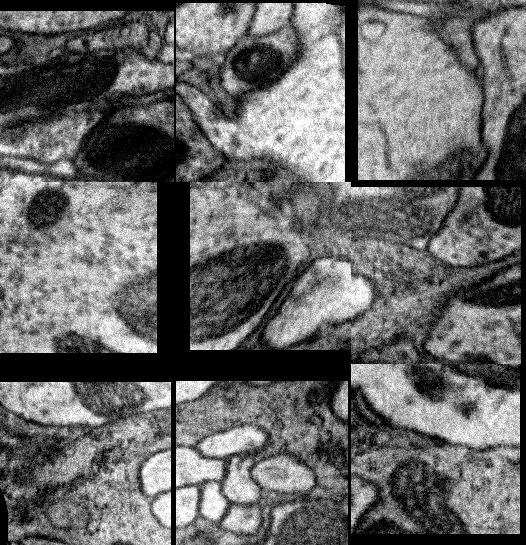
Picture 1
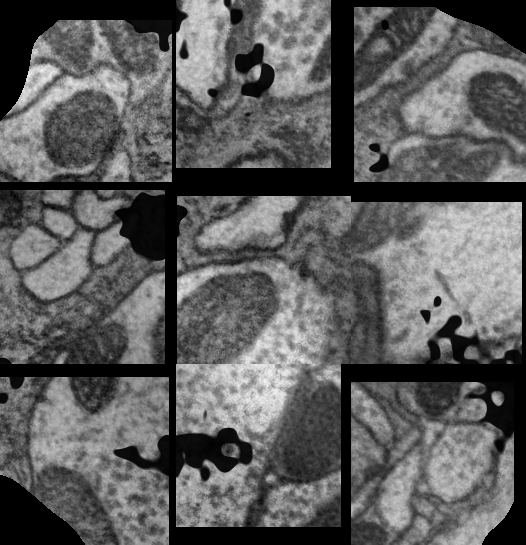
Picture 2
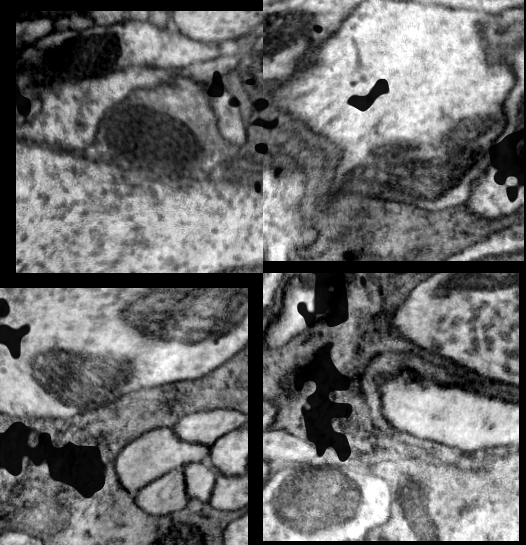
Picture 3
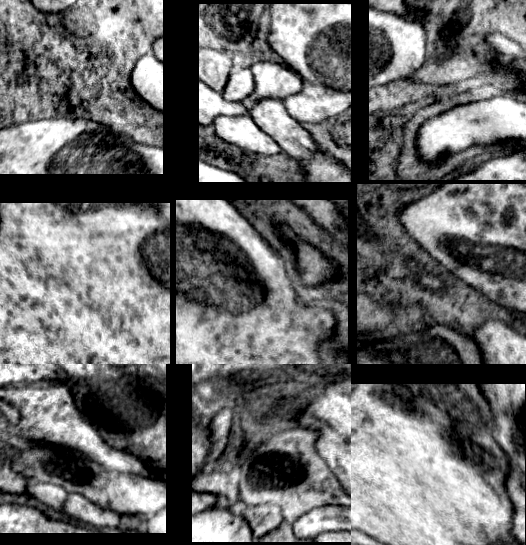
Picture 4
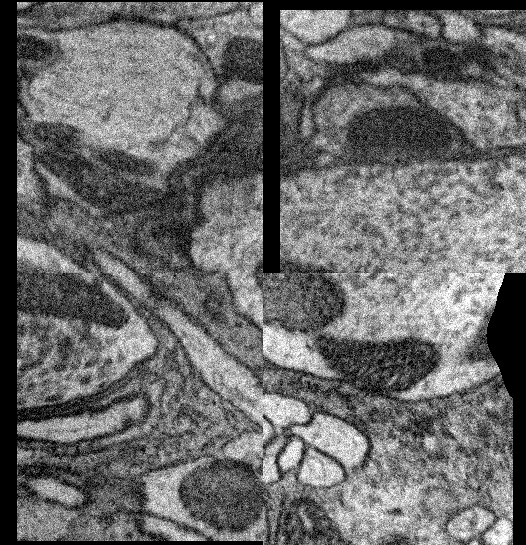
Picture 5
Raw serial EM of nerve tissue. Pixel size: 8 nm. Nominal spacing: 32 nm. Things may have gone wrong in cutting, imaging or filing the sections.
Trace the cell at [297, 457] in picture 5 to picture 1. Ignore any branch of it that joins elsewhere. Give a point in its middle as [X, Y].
[213, 504]

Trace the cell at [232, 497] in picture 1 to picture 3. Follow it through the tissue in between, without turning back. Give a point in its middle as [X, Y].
[230, 456]

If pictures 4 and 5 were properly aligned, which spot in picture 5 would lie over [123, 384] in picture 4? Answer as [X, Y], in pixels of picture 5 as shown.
[401, 158]

